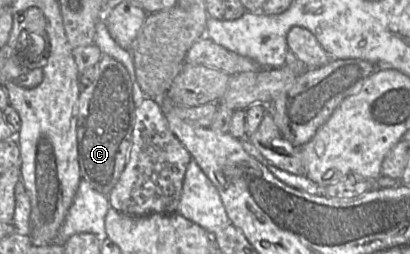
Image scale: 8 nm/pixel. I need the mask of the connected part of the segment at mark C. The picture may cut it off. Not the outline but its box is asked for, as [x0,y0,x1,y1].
[78,55,136,196]

